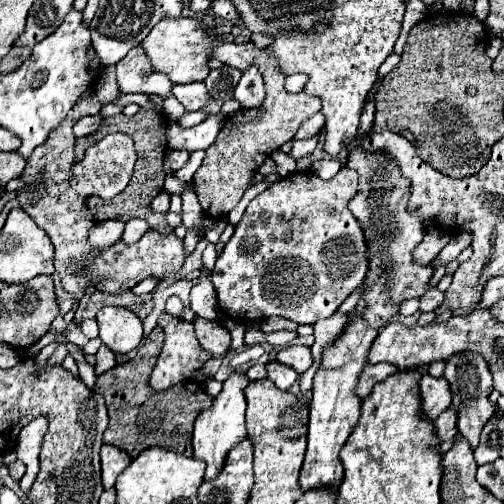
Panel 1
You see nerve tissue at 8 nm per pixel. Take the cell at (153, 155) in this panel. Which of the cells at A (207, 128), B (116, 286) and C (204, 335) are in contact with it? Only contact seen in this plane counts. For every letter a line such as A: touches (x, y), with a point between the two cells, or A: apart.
A: touches (166, 136)
B: touches (84, 156)
C: apart

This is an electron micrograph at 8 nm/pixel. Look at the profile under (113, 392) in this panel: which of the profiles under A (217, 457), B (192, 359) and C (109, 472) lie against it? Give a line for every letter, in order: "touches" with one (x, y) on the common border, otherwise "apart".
A: touches (193, 426)
B: touches (156, 362)
C: touches (120, 449)

